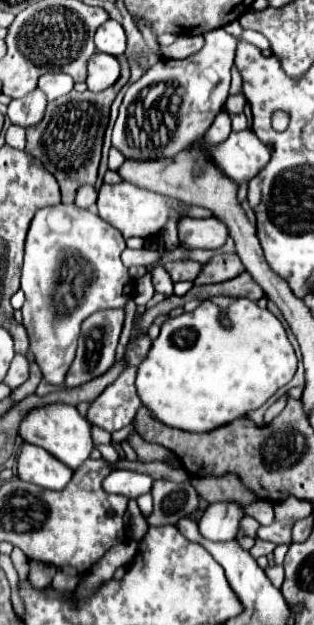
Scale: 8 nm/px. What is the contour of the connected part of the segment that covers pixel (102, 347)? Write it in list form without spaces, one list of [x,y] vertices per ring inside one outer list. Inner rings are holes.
[[[99,310],[97,314],[91,314],[83,324],[81,324],[81,334],[79,334],[79,346],[77,346],[77,356],[67,372],[65,386],[83,386],[85,382],[91,382],[93,378],[105,374],[109,366],[115,362],[115,348],[119,342],[121,326],[123,326],[123,310]]]

